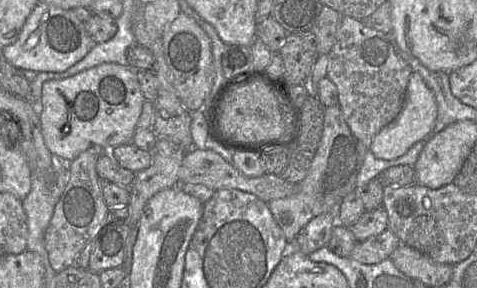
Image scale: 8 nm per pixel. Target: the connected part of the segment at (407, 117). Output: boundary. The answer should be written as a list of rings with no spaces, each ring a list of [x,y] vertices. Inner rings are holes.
[[[412,72],[409,76],[404,105],[400,113],[374,136],[369,149],[378,159],[393,160],[399,158],[433,129],[436,117],[437,104],[433,92],[419,73]]]

